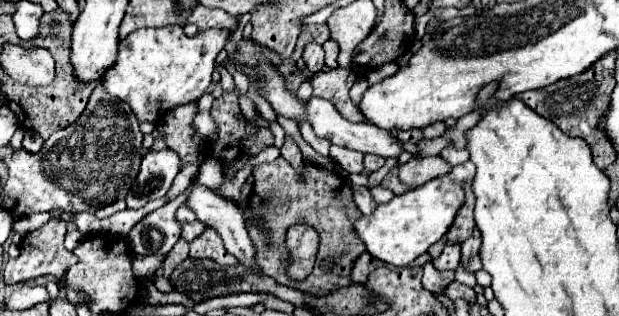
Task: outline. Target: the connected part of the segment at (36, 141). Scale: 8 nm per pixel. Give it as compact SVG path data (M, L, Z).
M26 132L22 141L22 147L32 153L39 152L43 144L44 140L34 132Z

